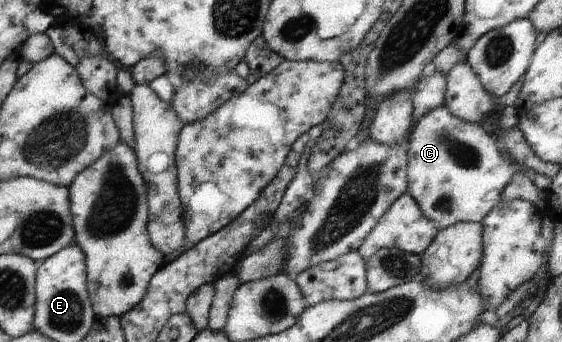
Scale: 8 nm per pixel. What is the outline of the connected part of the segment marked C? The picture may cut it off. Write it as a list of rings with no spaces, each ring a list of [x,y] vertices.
[[[444,104],[431,109],[417,119],[411,127],[408,139],[407,193],[410,194],[422,213],[431,219],[439,230],[458,222],[479,222],[493,208],[499,205],[504,186],[514,173],[521,170],[519,164],[509,162],[500,152],[495,134],[491,135],[480,124],[471,124],[456,117]]]

